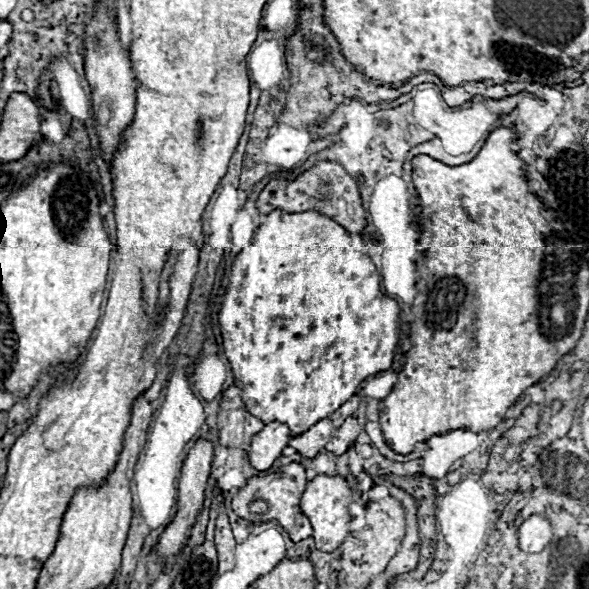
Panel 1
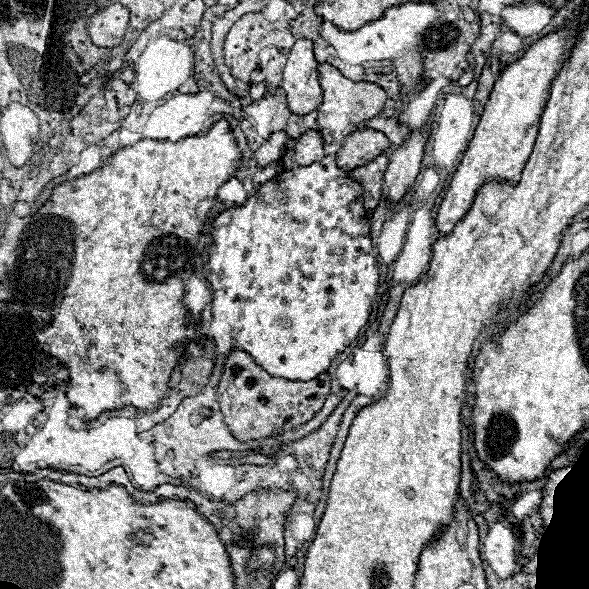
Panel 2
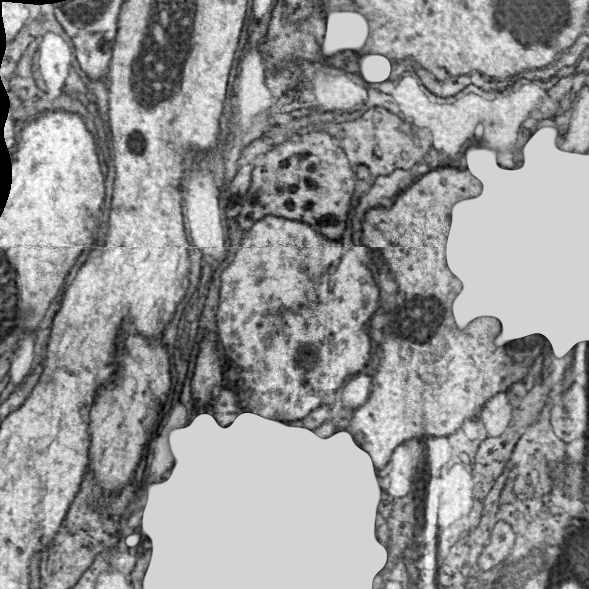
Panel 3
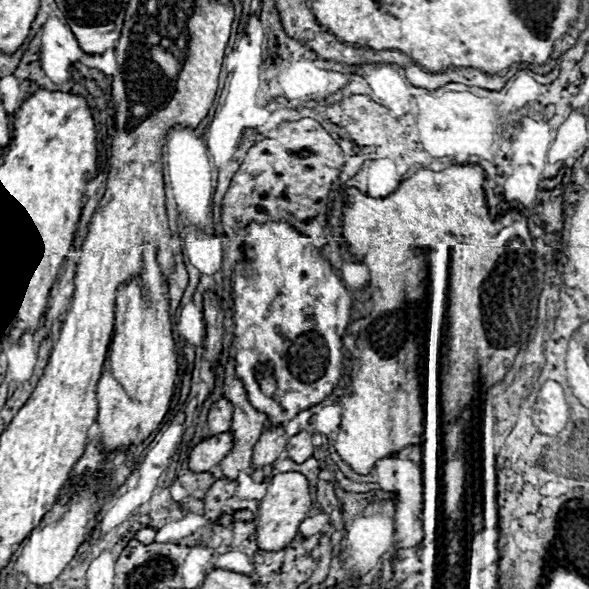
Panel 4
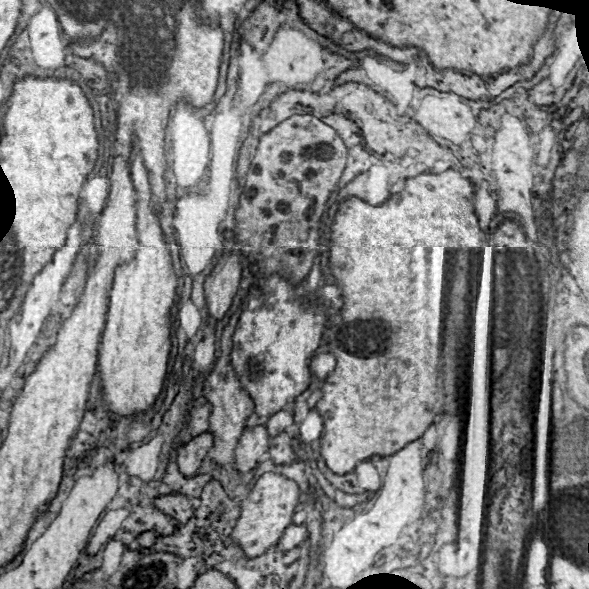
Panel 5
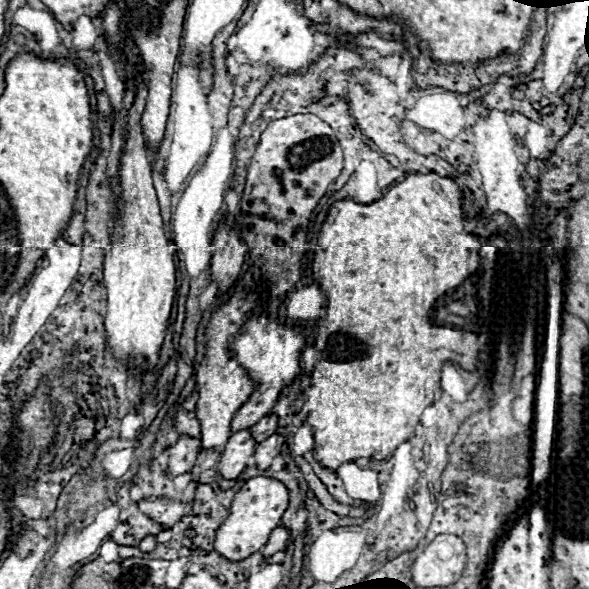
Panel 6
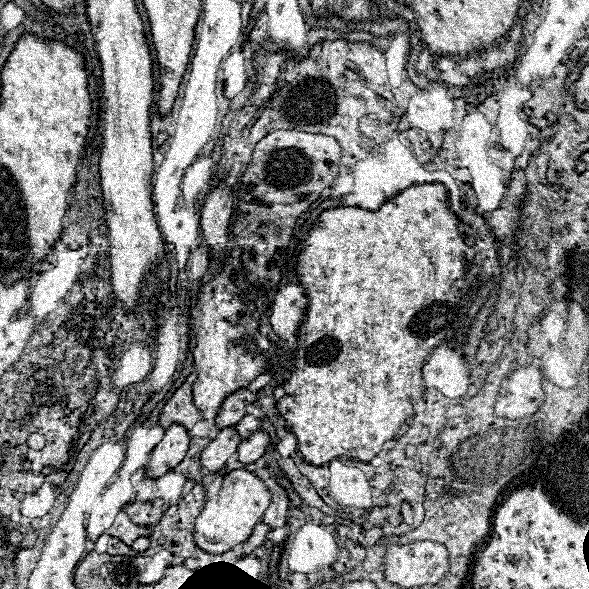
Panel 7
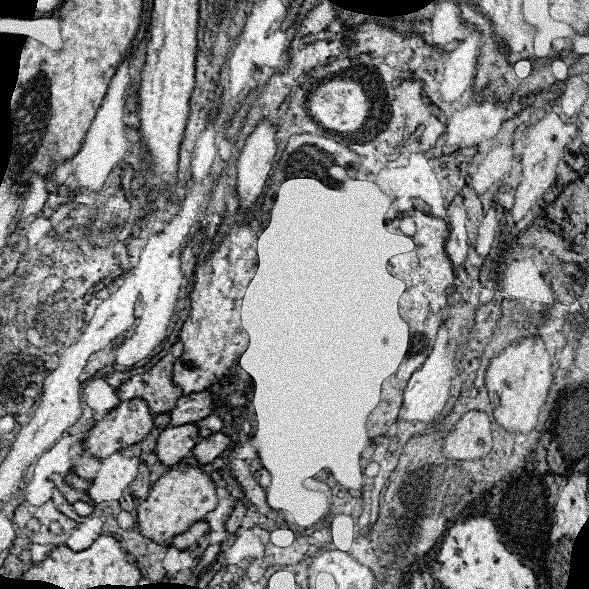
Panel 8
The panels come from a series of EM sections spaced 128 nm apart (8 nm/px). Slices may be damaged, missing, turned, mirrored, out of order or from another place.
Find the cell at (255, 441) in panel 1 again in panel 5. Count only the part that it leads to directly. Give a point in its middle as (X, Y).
(190, 458)

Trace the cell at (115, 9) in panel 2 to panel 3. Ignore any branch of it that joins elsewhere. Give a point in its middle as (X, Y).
(503, 539)

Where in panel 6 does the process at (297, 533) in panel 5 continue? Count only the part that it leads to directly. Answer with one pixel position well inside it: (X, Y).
(278, 540)

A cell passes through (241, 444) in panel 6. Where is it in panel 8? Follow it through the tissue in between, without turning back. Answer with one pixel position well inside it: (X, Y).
(175, 443)

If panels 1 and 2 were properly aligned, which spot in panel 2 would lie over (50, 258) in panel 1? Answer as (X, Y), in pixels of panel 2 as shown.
(533, 361)

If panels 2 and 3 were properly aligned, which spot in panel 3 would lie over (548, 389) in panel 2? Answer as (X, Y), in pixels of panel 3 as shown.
(31, 232)

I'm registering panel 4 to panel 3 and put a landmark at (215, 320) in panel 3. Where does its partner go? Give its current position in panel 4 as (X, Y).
(217, 318)

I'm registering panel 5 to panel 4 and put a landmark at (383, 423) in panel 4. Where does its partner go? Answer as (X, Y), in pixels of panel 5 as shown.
(382, 418)

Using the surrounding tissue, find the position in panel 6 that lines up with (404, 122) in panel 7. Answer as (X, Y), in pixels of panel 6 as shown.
(404, 118)

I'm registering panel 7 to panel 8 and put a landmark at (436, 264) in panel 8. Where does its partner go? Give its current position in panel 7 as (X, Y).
(434, 235)

